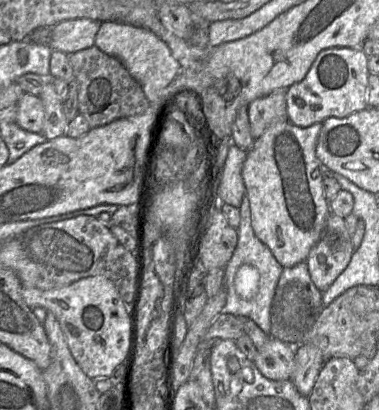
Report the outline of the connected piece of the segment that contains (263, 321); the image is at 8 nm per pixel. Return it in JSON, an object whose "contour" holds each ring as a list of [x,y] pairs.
{"contour":[[[243,197],[239,207],[240,224],[238,242],[234,253],[224,268],[224,288],[227,292],[223,312],[253,320],[267,335],[270,334],[270,311],[279,277],[284,269],[271,250],[255,235],[251,225],[248,197]]]}

